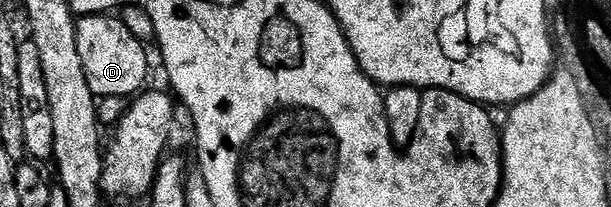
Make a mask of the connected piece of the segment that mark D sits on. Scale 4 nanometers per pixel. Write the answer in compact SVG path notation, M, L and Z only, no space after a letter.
M81 16L76 23L76 38L78 39L78 55L82 55L82 67L86 71L90 91L98 99L108 96L122 96L128 99L139 94L145 88L144 80L148 77L148 53L144 50L147 49L145 42L130 35L130 31L124 26L123 20L119 16Z

